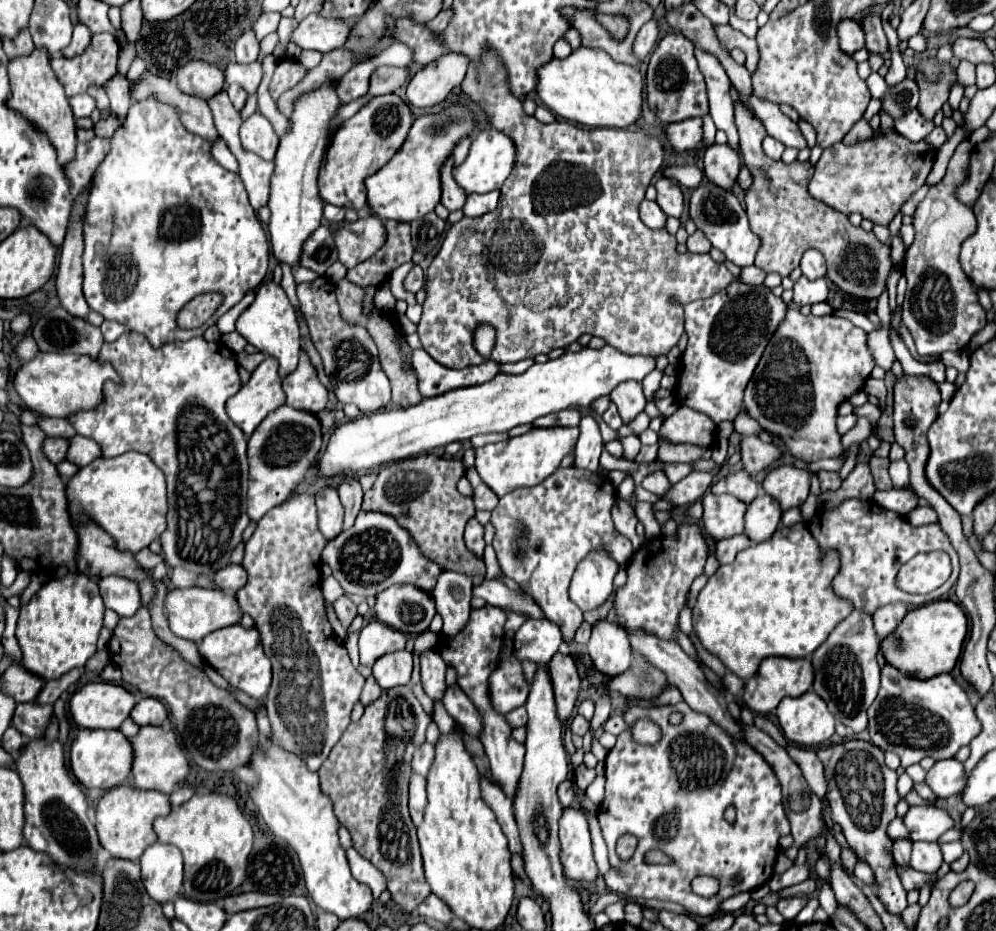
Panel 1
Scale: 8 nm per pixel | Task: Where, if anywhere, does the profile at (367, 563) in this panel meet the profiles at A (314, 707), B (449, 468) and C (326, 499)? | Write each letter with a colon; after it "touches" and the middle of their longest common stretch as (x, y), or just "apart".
A: touches (322, 549)
B: touches (409, 533)
C: touches (335, 536)

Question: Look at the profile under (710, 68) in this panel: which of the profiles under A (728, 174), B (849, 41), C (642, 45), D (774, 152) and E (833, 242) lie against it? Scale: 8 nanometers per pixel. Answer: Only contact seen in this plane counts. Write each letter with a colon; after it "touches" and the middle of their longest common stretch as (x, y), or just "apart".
A: touches (733, 148)
B: apart
C: apart
D: apart
E: touches (734, 119)

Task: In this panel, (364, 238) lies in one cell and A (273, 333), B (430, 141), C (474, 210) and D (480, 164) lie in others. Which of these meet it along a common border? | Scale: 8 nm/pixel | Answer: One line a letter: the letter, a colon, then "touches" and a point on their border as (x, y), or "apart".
A: apart
B: touches (377, 216)
C: apart
D: apart

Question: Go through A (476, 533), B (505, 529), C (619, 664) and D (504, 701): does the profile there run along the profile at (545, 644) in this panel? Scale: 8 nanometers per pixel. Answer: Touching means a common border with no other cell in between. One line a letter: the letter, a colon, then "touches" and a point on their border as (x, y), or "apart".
A: apart
B: touches (556, 624)
C: apart
D: touches (517, 656)

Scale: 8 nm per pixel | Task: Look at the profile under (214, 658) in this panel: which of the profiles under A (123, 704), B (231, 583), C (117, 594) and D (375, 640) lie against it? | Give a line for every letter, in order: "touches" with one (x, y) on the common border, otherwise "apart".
A: apart
B: apart
C: apart
D: apart

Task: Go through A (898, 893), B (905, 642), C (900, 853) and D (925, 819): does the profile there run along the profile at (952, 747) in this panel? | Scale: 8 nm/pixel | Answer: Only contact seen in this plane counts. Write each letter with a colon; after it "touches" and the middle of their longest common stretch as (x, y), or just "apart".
A: touches (875, 744)
B: touches (915, 676)
C: apart
D: apart

